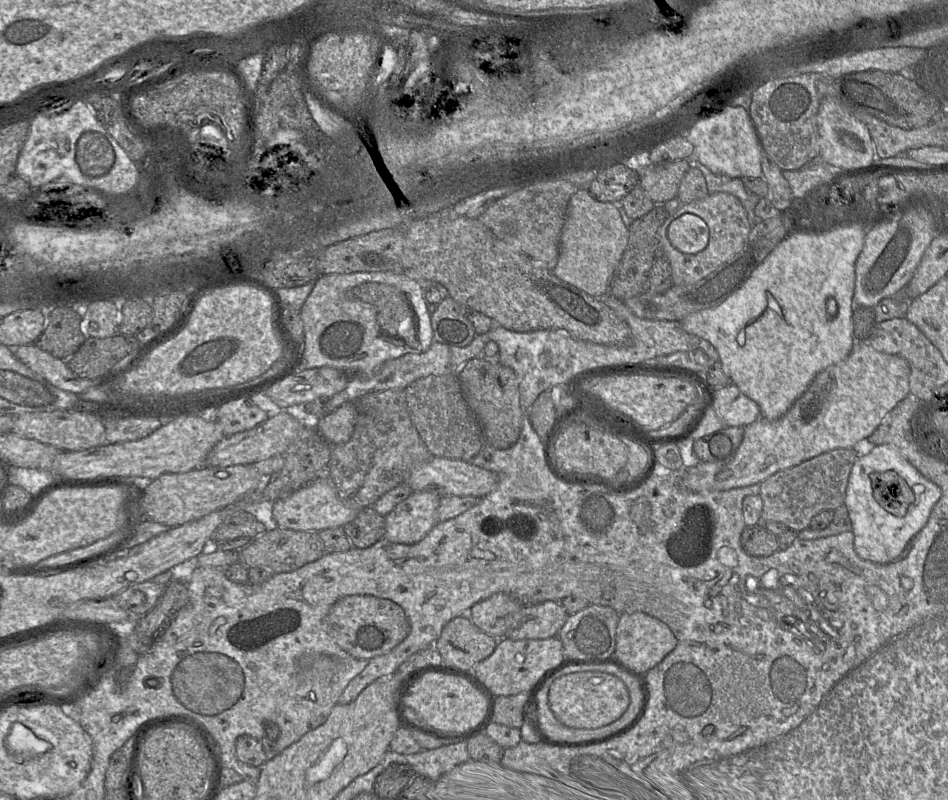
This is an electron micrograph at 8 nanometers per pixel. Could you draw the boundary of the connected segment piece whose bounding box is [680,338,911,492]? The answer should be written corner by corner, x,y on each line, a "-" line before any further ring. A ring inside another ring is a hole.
854,338
854,348
843,361
832,365
823,371
819,372
815,378
812,380
806,391
793,403
789,410
781,417
775,420
766,420
760,418
757,421
745,426
743,440
738,447
735,455
730,461
726,463
711,463
711,462
699,462
696,466
684,467
684,478
680,481
680,488
686,488
692,492
700,491
721,491
729,490
732,488
739,488
750,486
753,484
761,483
766,480
771,475
777,473
778,471
791,468
793,466
799,465
800,463
814,458
822,453
837,449
837,448
853,448
857,451
858,456
861,455
861,445
865,445
866,439
877,429
882,420
886,415
893,410
902,400
905,399
909,394
911,394
910,387
910,366
908,362
899,355
892,355
881,352
875,349
872,345
864,343
862,340
857,340
855,343

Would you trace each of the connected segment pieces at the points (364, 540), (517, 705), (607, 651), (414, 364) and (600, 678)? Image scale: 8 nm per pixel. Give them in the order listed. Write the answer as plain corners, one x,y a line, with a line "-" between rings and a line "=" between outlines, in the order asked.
371,506
359,511
355,519
343,526
343,530
353,548
367,548
385,534
385,516
377,513
=
527,692
495,698
493,722
512,728
529,723
525,711
530,708
=
589,604
568,618
557,637
563,645
564,657
577,658
590,663
614,660
616,632
620,614
609,606
=
433,342
431,347
423,353
409,353
397,359
384,363
373,375
353,376
347,387
332,396
325,405
325,415
341,407
348,401
356,401
362,395
389,389
405,390
410,384
420,378
430,375
445,375
452,373
450,349
447,344
=
580,671
559,677
548,692
548,708
563,725
575,729
595,729
619,718
630,703
621,678
605,672

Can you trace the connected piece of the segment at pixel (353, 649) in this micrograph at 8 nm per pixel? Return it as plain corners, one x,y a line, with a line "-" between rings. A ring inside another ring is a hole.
352,595
338,600
328,613
324,626
350,657
366,662
389,653
409,633
409,621
398,604
369,595

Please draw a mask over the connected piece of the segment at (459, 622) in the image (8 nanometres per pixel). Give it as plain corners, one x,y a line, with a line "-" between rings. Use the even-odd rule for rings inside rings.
466,614
450,620
433,647
439,654
440,662
472,670
493,653
498,641
478,629

